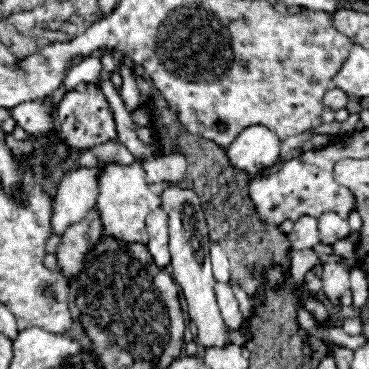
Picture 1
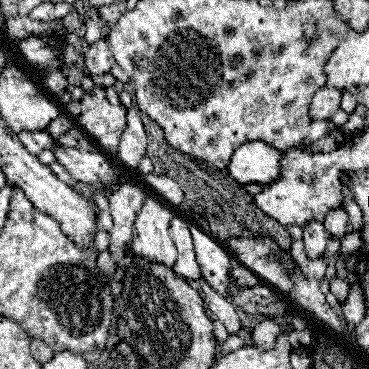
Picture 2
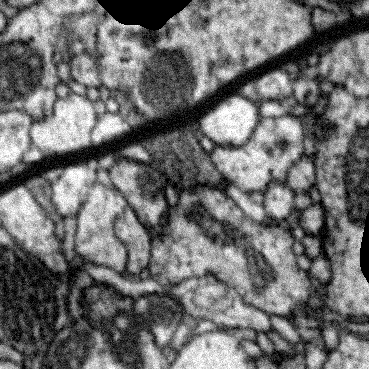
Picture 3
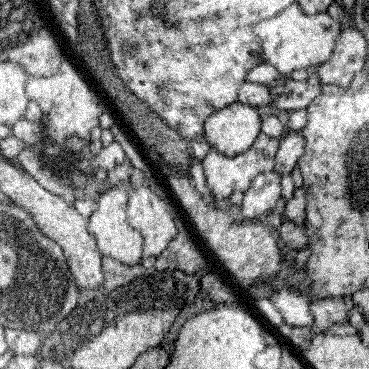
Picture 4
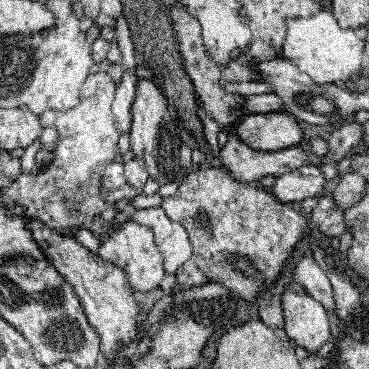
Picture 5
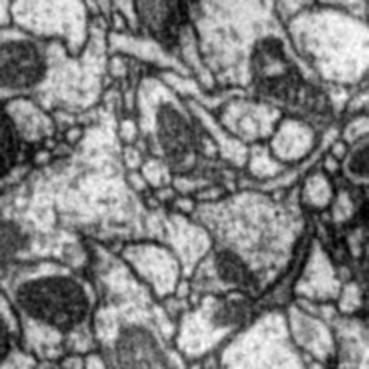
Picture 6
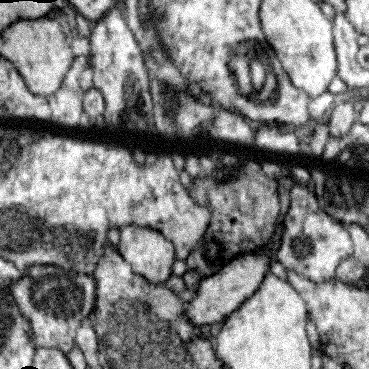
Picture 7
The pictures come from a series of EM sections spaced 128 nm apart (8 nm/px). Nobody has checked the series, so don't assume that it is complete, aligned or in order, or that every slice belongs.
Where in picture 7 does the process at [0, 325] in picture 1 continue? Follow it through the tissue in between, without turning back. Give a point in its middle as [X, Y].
[76, 357]

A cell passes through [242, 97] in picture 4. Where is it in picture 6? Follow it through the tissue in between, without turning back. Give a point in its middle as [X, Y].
[251, 121]

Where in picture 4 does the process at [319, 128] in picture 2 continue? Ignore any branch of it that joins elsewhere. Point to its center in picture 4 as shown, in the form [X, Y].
[272, 126]

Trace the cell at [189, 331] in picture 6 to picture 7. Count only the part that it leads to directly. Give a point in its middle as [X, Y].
[219, 294]

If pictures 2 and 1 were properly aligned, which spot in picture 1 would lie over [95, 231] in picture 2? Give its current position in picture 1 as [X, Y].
[62, 231]

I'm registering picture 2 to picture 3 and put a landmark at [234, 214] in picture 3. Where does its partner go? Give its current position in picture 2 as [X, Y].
[274, 240]

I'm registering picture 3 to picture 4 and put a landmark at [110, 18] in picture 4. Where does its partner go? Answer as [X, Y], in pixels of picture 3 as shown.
[149, 53]

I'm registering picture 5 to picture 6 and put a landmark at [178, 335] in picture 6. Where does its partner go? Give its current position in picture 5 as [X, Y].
[174, 331]

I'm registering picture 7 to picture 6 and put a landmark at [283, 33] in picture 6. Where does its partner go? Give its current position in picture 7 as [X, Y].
[259, 33]

